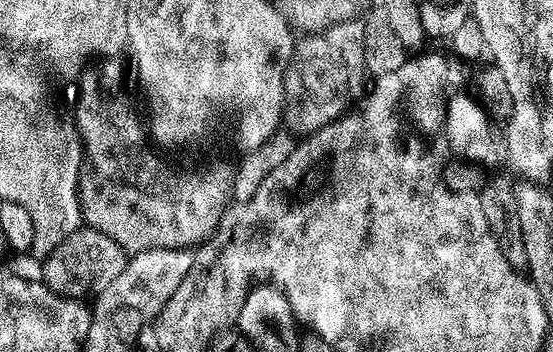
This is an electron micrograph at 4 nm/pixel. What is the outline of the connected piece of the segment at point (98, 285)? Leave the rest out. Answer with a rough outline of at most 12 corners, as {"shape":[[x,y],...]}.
{"shape":[[80,228],[42,259],[41,281],[63,298],[106,289],[128,255]]}

